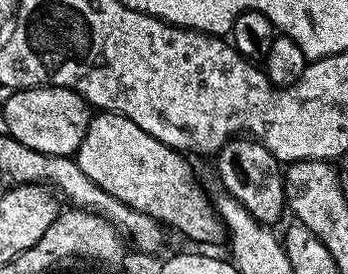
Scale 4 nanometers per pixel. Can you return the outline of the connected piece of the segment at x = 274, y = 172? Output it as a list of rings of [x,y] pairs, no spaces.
[[[254,138],[228,140],[219,149],[217,159],[219,161],[216,162],[215,168],[219,171],[220,182],[223,183],[222,191],[237,202],[241,202],[241,206],[245,206],[245,210],[249,210],[249,214],[253,214],[257,222],[275,226],[275,223],[285,216],[284,169],[281,167],[281,161],[273,158],[269,150],[265,150],[260,140]]]

